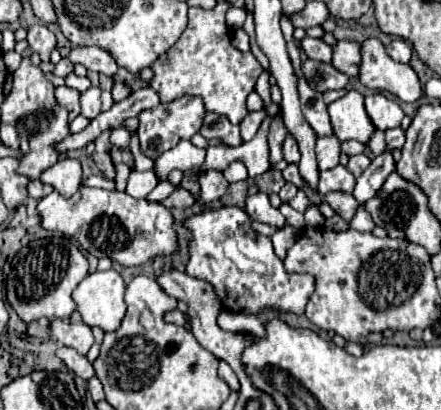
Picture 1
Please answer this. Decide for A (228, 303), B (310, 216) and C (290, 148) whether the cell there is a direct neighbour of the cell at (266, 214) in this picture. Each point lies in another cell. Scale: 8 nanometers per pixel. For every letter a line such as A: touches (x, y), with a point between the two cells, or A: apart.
A: touches (247, 213)
B: apart
C: apart

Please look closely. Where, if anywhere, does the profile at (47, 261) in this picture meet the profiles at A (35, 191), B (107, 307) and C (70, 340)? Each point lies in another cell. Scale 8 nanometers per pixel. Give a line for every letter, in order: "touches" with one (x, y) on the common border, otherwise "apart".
A: apart
B: touches (74, 289)
C: touches (60, 318)

